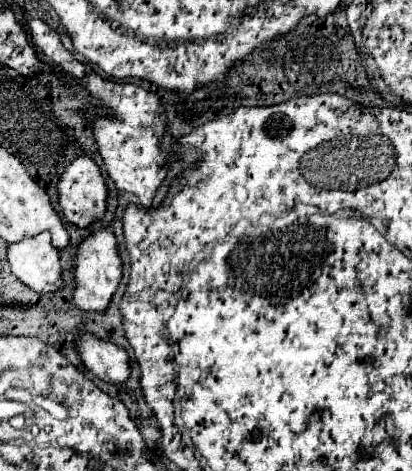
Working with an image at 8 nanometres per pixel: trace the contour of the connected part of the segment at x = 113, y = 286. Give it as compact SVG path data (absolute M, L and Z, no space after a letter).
M101 229L95 235L87 237L79 249L77 249L77 257L75 257L75 305L83 311L95 311L95 313L103 313L109 303L111 297L115 295L119 283L123 277L123 261L119 257L119 249L117 249L117 239L113 235L113 231L109 229Z

